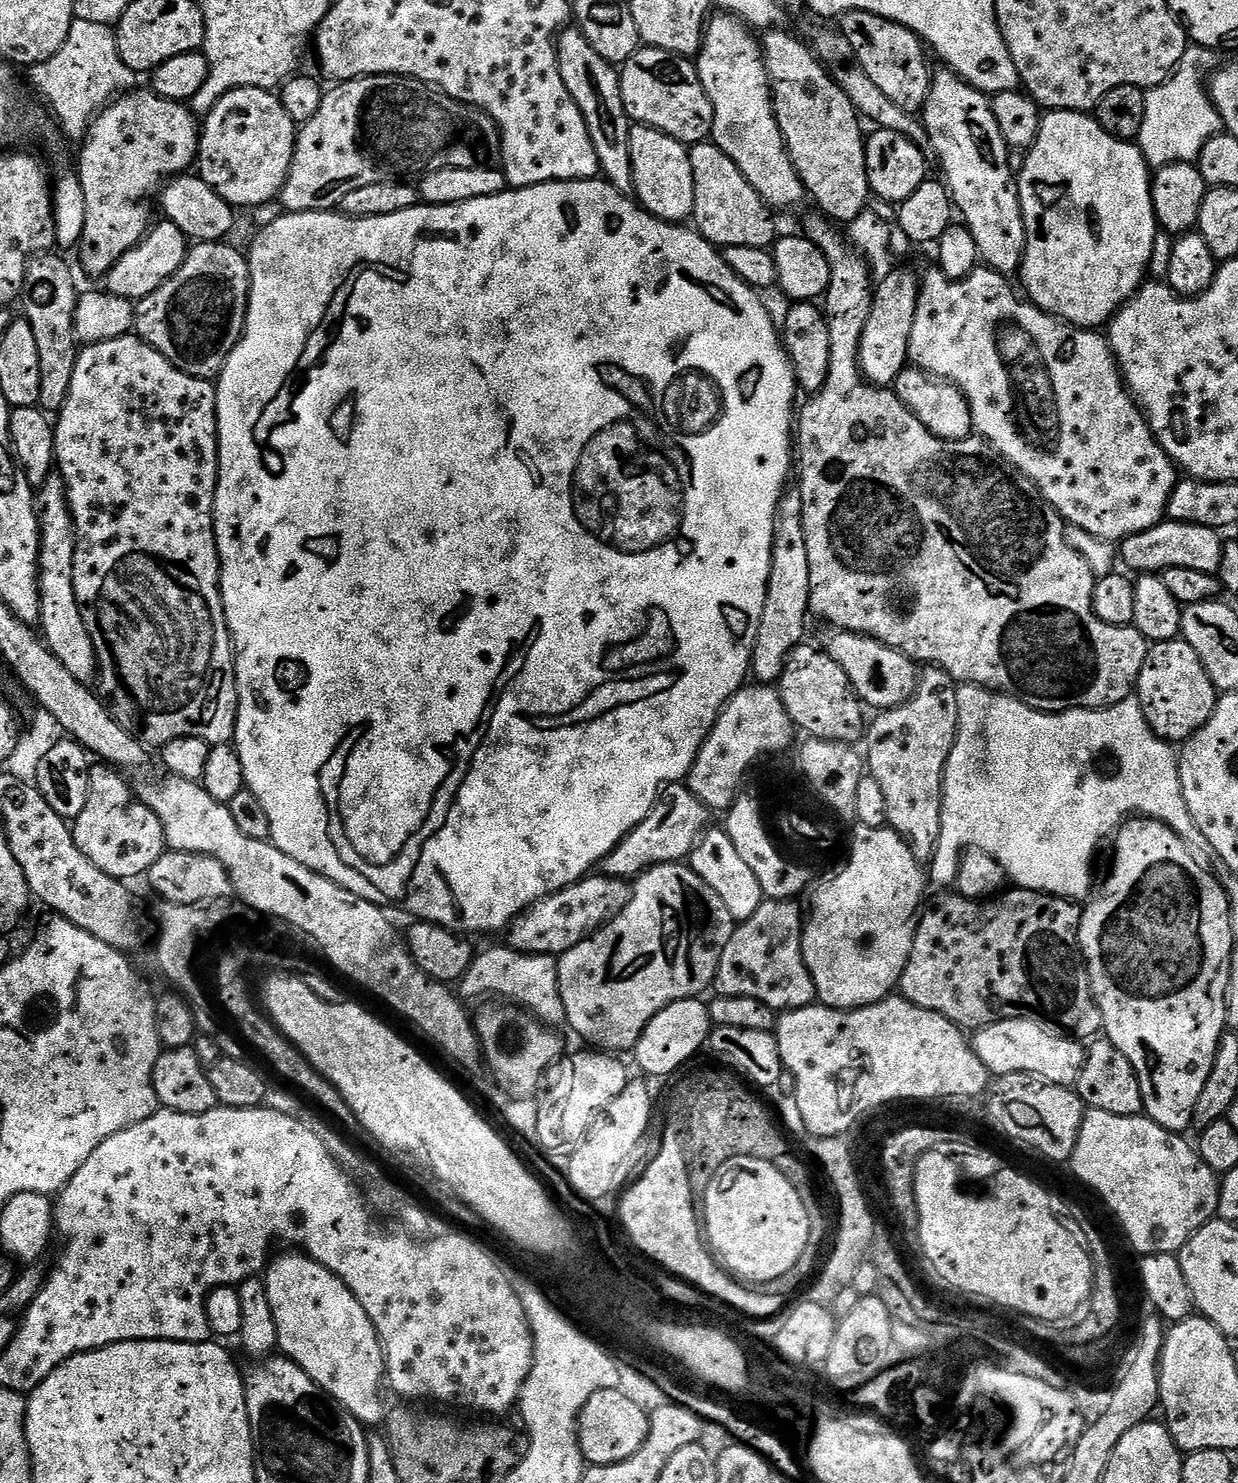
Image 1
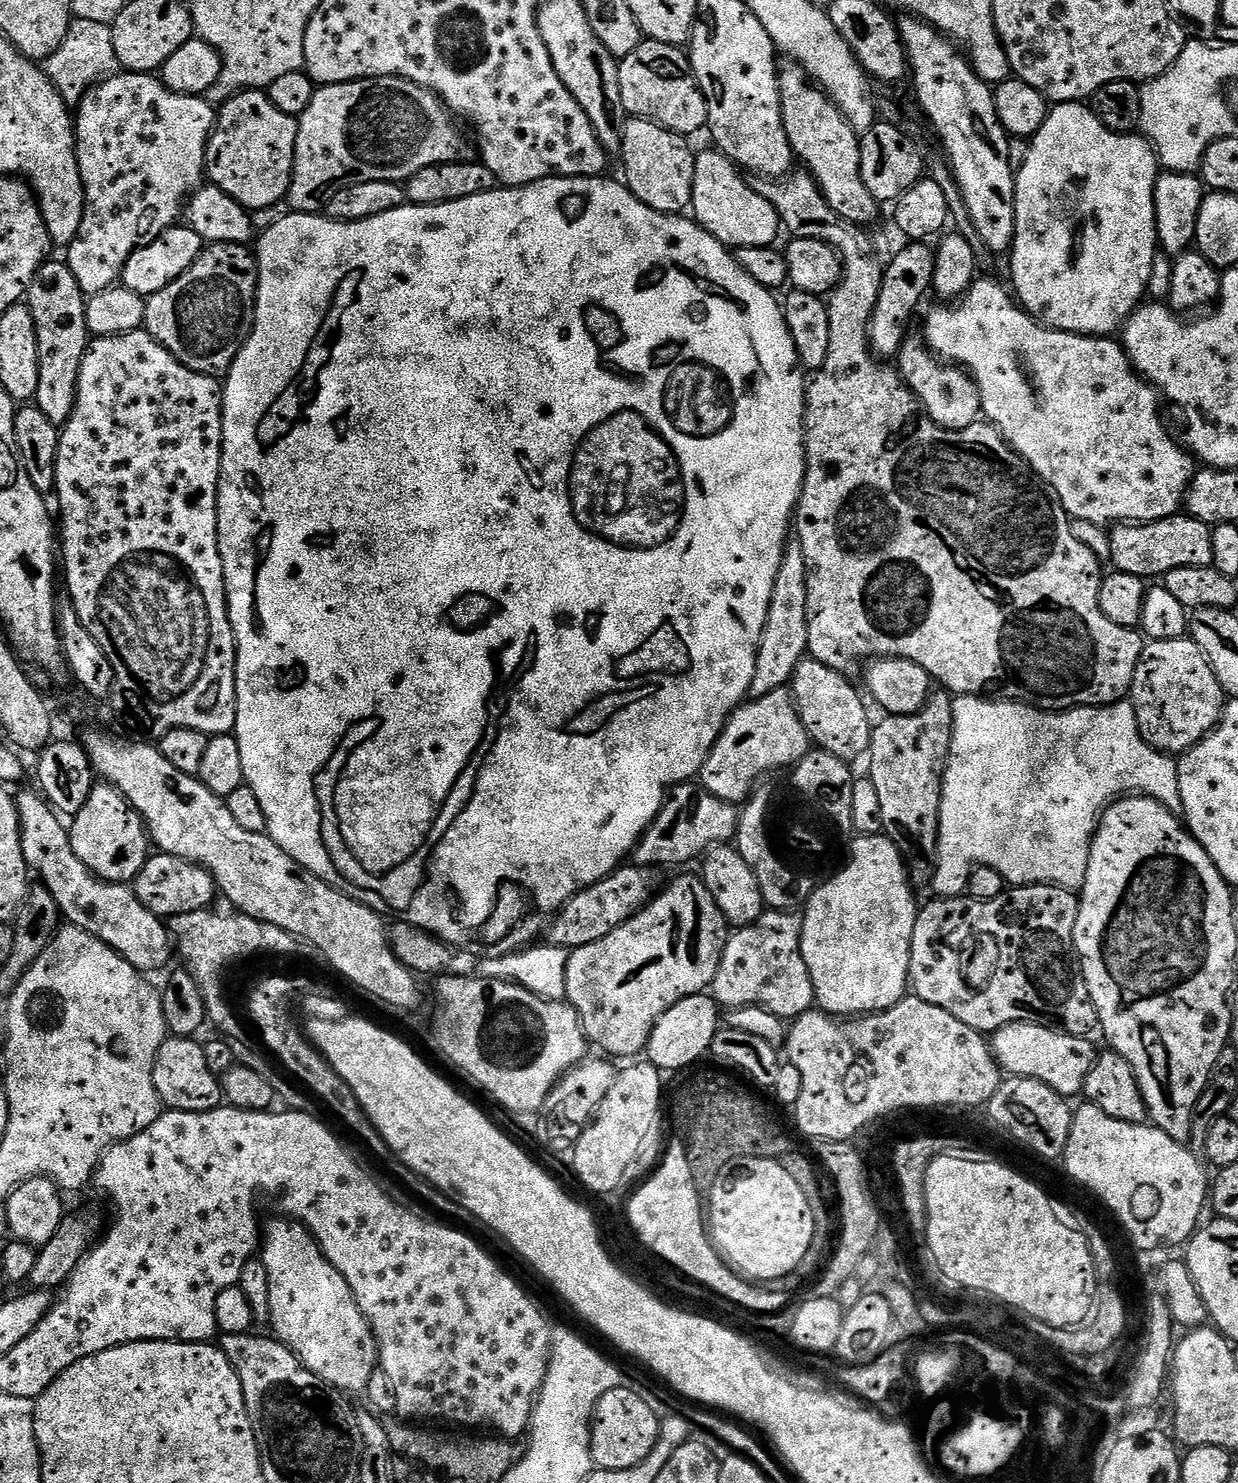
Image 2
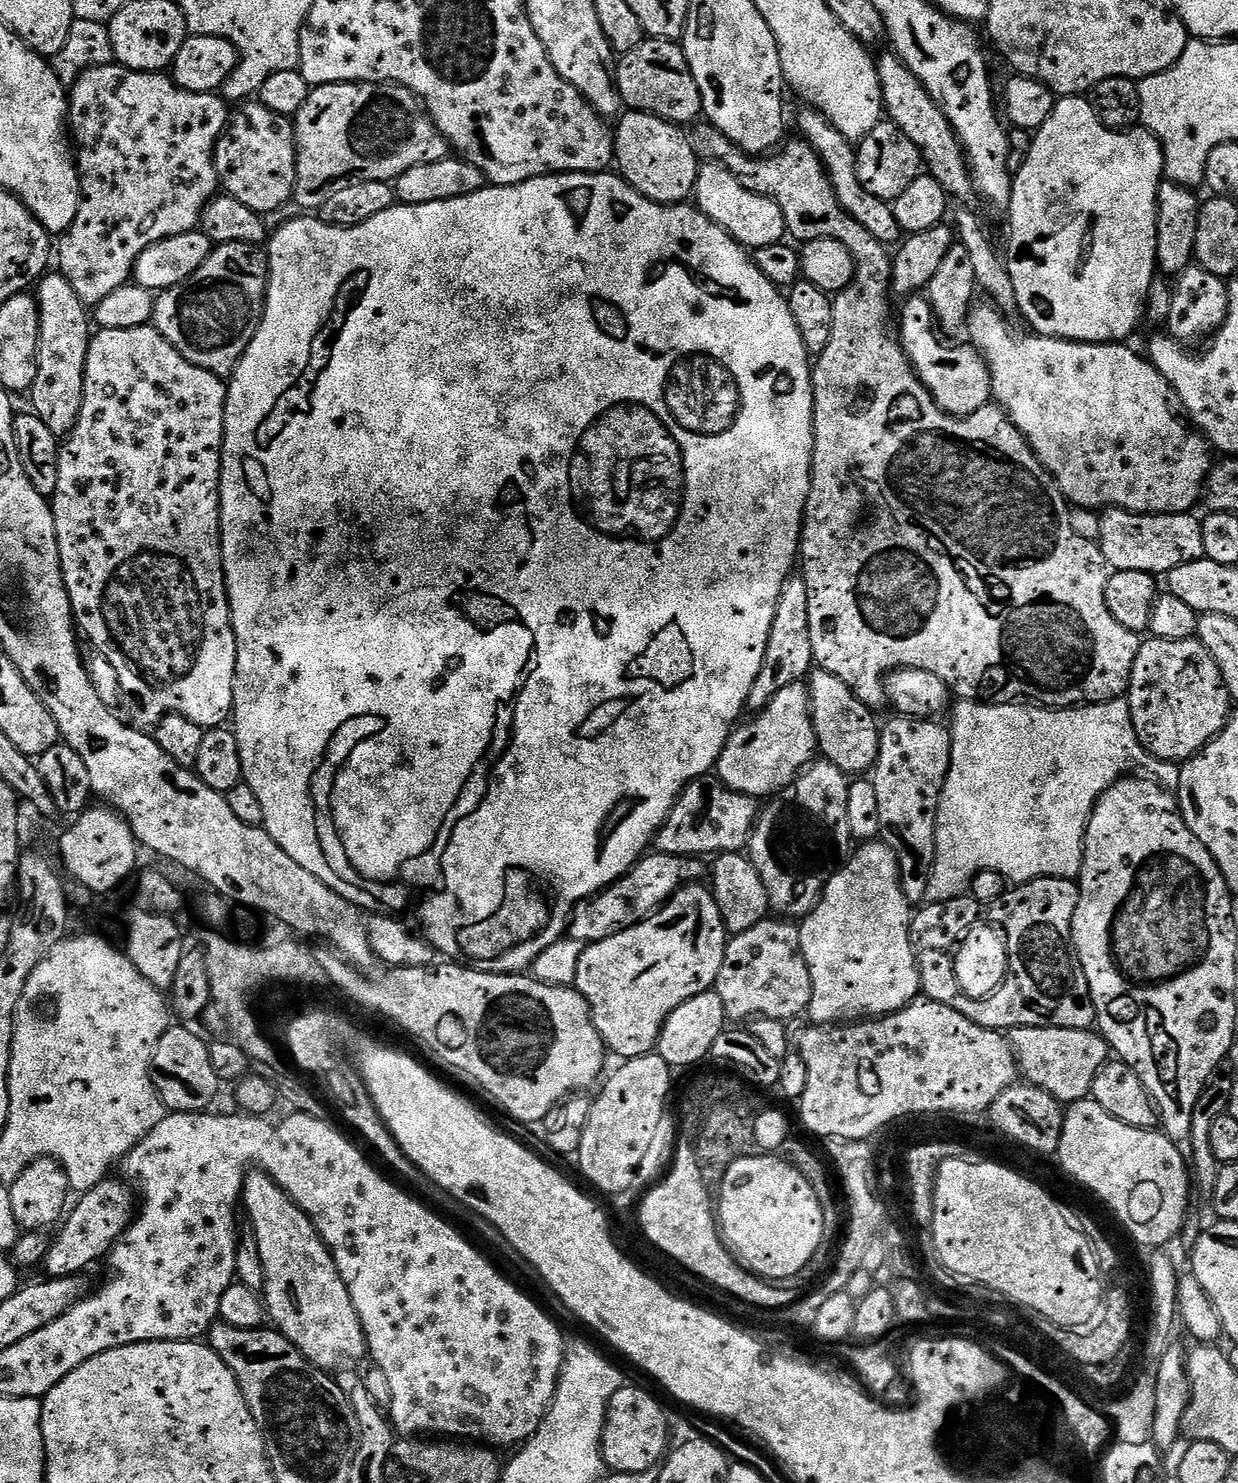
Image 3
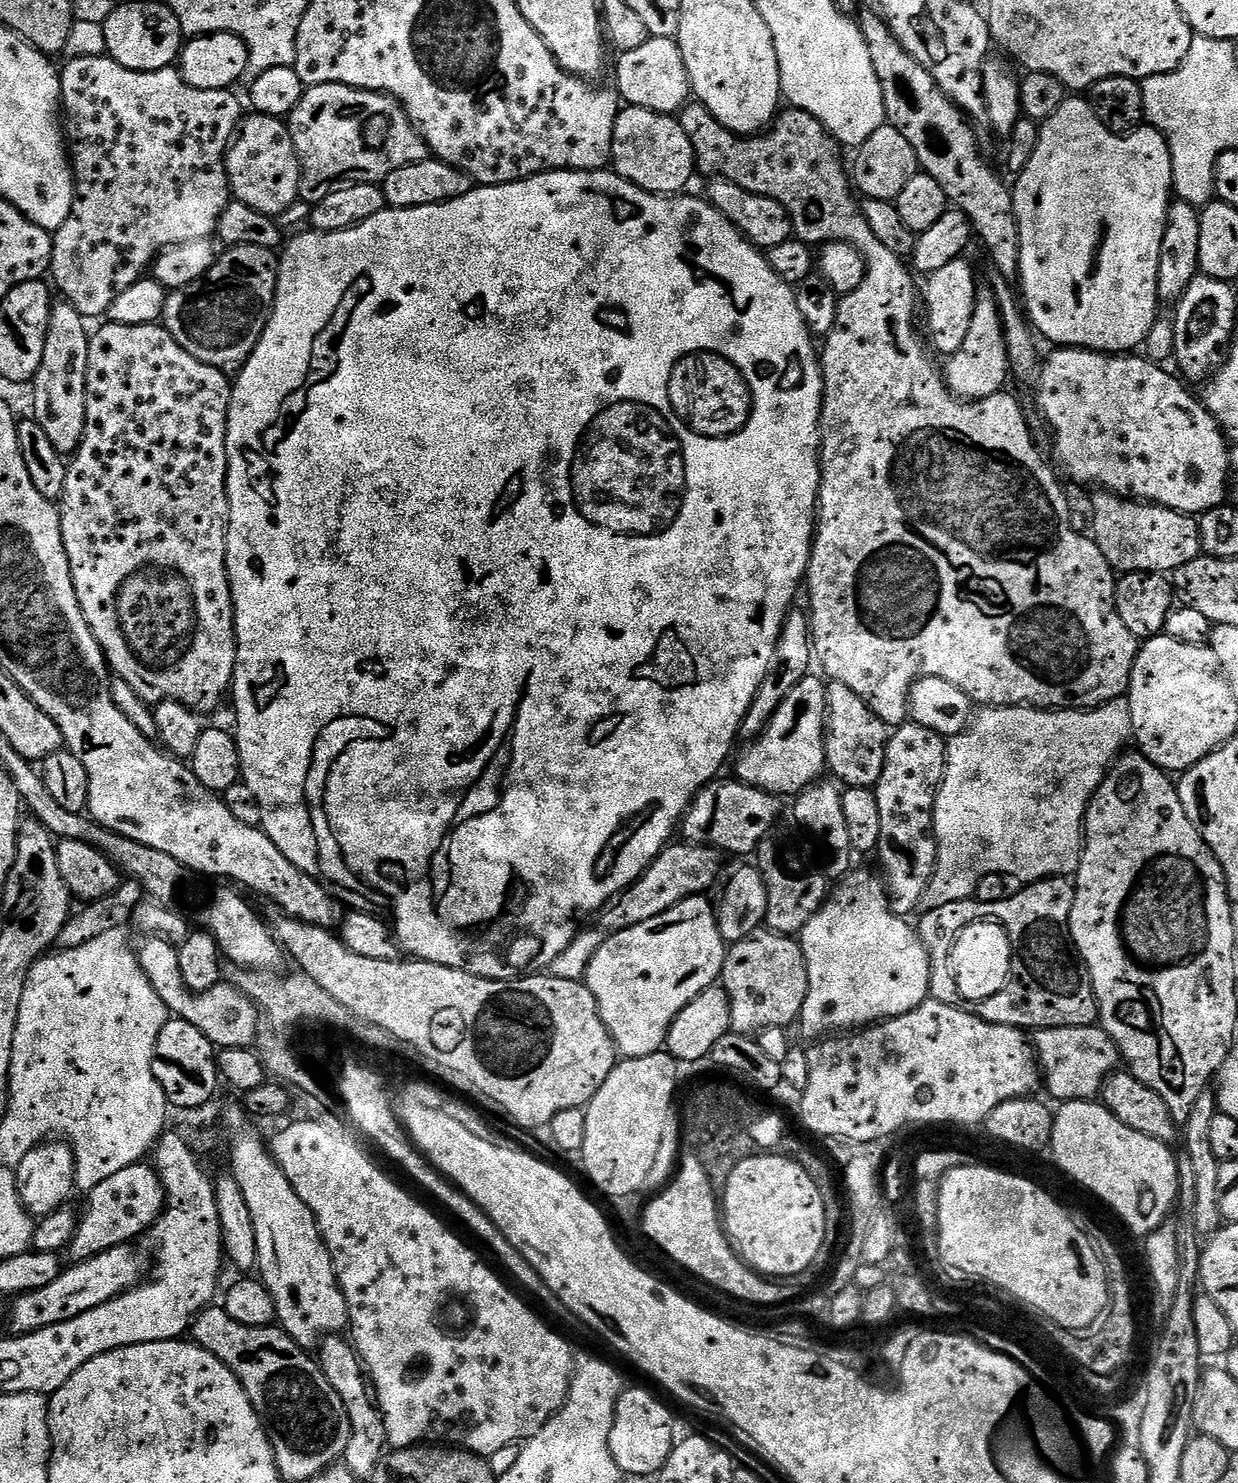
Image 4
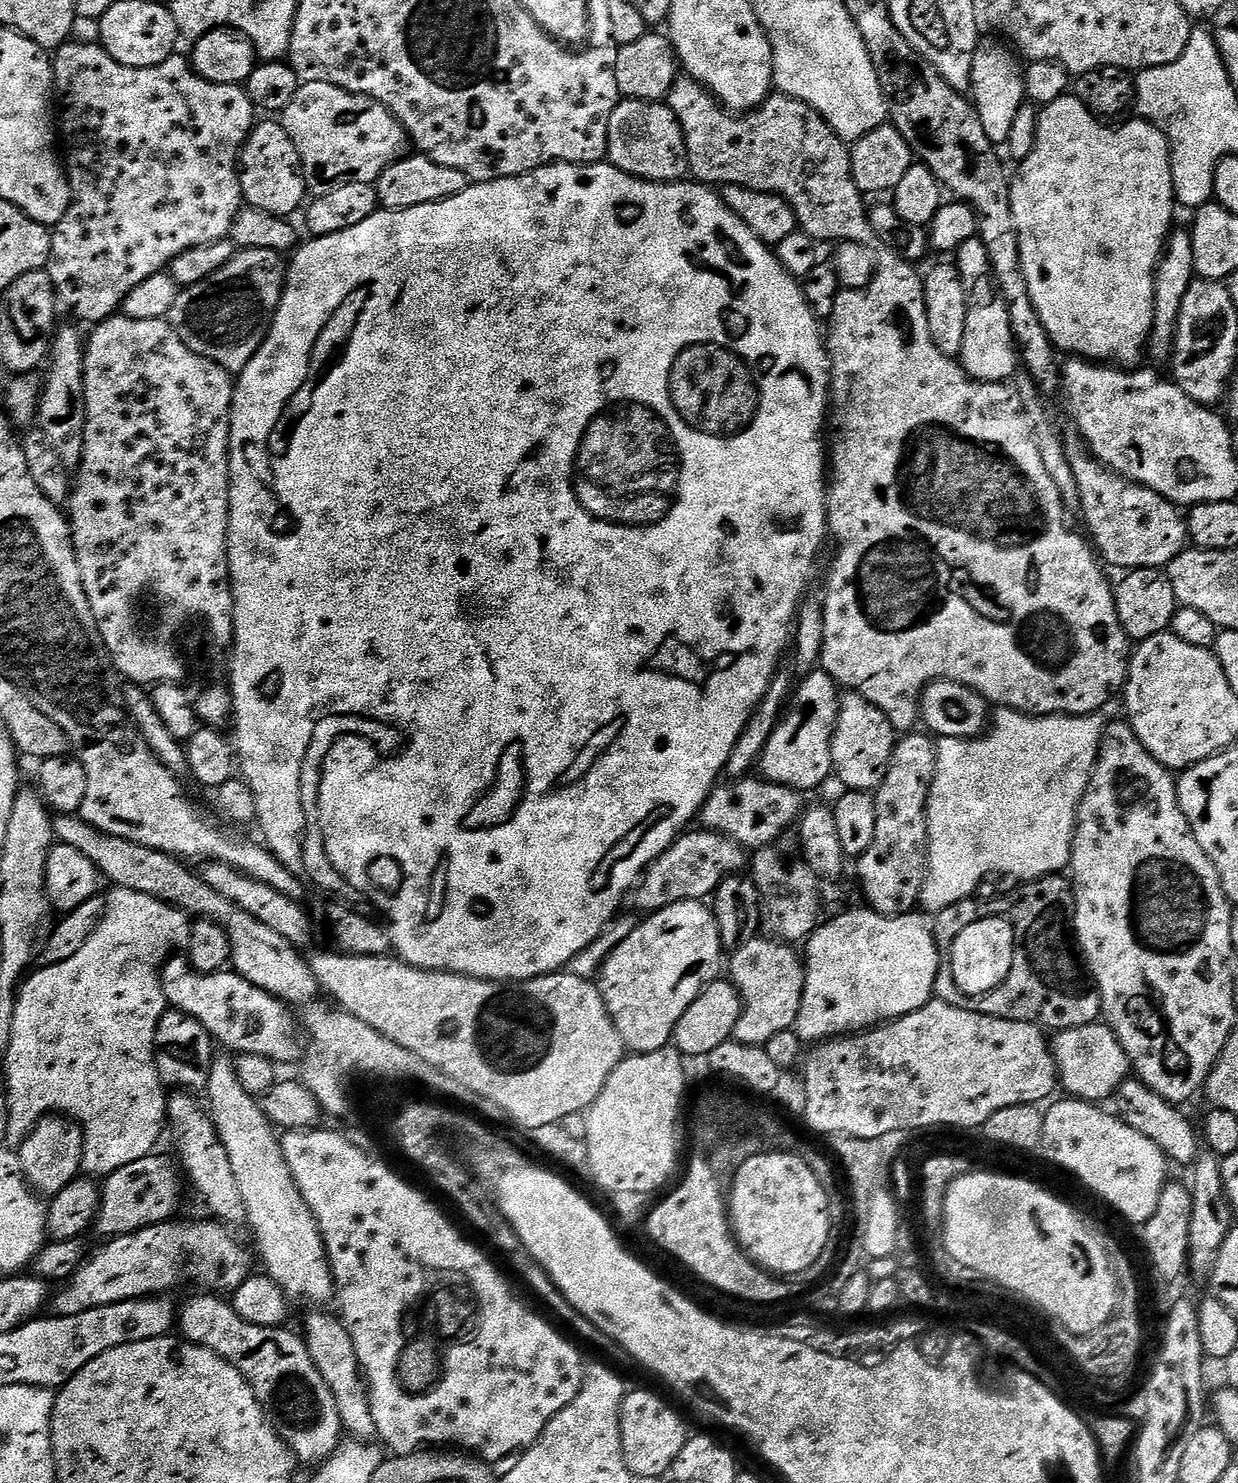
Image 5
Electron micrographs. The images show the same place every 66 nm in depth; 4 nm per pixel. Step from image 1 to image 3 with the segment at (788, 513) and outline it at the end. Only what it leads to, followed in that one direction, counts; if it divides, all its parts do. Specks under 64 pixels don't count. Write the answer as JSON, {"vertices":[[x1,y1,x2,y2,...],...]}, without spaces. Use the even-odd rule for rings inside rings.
{"vertices":[[793,574,778,594,778,606,774,610,774,626,770,626,770,638,766,642,766,658,762,658,762,670,750,686,749,713,761,712,786,686,803,681,813,671,814,646,810,646,810,594,806,594,803,575]]}

